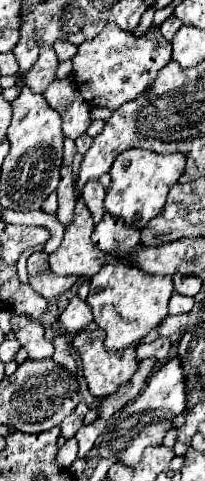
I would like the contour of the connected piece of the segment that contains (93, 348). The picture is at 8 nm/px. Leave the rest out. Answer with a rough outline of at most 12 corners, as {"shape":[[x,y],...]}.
{"shape":[[103,329],[81,331],[81,357],[91,395],[115,393],[137,371],[135,347],[105,351]]}

